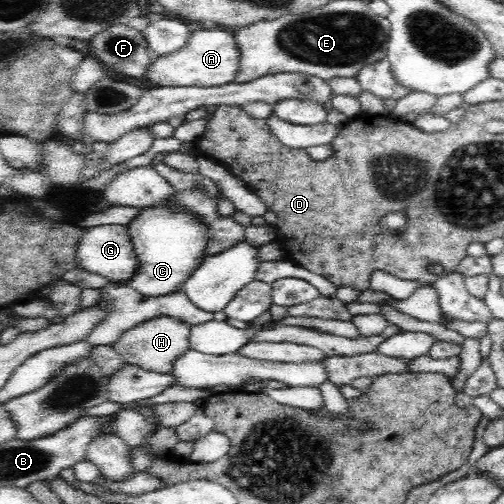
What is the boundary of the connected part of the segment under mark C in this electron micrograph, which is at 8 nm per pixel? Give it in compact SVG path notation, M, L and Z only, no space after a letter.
M178 190L163 205L139 208L139 213L127 225L134 253L140 268L128 281L137 292L147 297L159 297L173 293L203 264L209 244L208 225L192 211L178 207Z

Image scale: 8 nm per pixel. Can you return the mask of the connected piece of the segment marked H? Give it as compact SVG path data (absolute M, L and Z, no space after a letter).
M158 316L125 330L120 338L111 344L111 347L116 356L121 356L128 364L138 365L144 370L158 374L168 374L175 360L190 349L190 327L182 320L170 316Z

